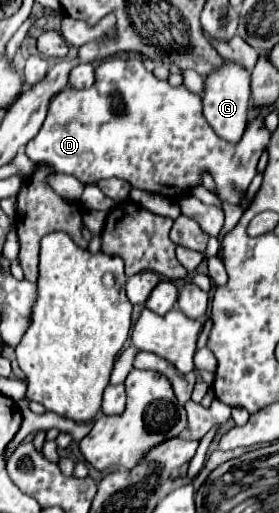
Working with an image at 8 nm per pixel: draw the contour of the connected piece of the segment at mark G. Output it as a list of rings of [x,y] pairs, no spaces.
[[[224,61],[220,67],[214,67],[210,75],[204,79],[204,117],[214,127],[214,131],[230,141],[236,143],[248,121],[248,105],[250,105],[250,71],[238,63]]]

